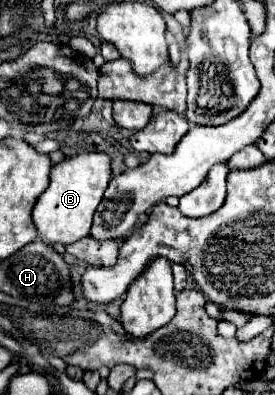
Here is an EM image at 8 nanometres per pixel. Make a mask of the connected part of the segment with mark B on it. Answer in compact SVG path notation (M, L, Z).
M101 152L77 154L51 168L51 182L37 198L33 208L33 224L45 244L69 246L83 236L89 236L93 214L111 180L111 158Z

